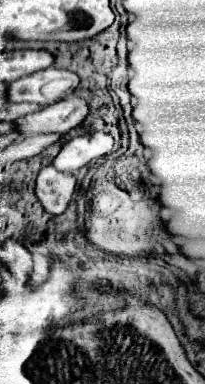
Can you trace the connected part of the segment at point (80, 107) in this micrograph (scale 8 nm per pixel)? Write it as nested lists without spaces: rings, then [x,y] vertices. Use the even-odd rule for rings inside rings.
[[[68,96],[52,106],[20,118],[16,124],[22,132],[58,132],[68,134],[72,128],[80,126],[90,114],[90,104],[84,98]]]

